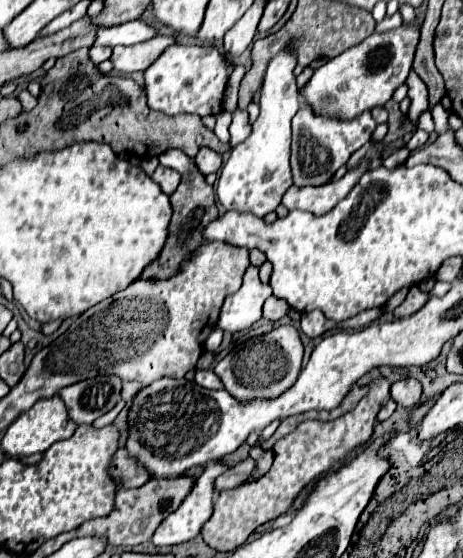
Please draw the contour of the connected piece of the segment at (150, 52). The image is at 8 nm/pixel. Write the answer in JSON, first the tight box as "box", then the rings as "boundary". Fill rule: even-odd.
{"box":[111,36,175,72],"boundary":[[[155,36],[149,42],[133,44],[133,46],[113,46],[111,50],[111,62],[113,70],[117,72],[137,72],[145,70],[167,46],[175,44],[173,36]]]}

